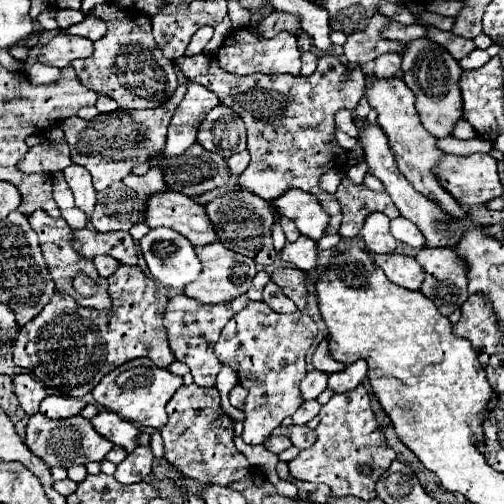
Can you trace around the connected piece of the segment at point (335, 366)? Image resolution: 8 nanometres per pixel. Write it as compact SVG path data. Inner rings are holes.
M323 339L323 341L317 345L317 349L315 349L315 353L313 353L313 365L315 365L315 369L325 371L325 373L329 373L329 375L345 369L343 363L339 363L339 361L333 359L333 355L331 355L331 351L329 351L329 341L327 341L327 339Z

